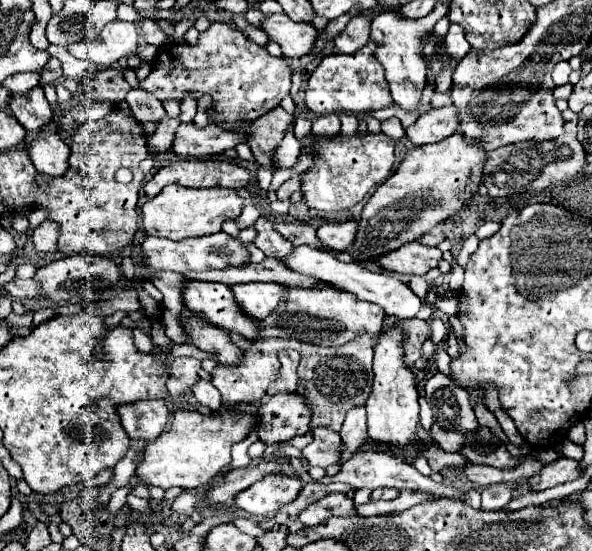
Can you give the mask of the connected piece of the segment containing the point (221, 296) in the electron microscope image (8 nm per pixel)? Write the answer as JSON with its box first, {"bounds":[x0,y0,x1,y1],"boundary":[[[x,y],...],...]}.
{"bounds":[183,282,261,340],"boundary":[[[189,282],[183,292],[183,302],[185,308],[191,312],[201,312],[217,328],[239,332],[249,340],[261,338],[261,322],[253,322],[253,318],[245,318],[245,314],[237,310],[237,302],[233,302],[233,290],[227,284]]]}

